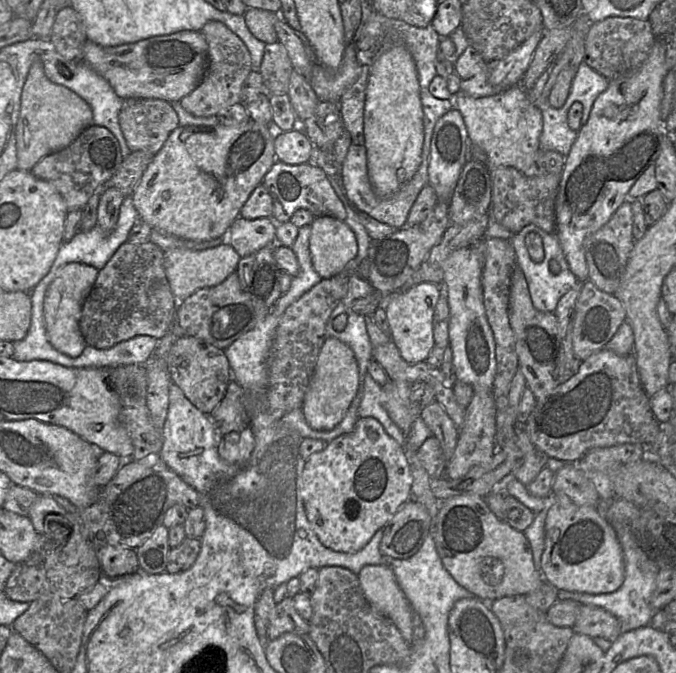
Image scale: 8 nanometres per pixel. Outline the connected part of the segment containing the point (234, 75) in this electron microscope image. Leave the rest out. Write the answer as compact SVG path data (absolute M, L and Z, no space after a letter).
M208 21L201 29L208 45L208 64L200 84L180 100L181 106L197 117L210 117L241 102L242 85L252 71L250 53L244 42L226 25Z

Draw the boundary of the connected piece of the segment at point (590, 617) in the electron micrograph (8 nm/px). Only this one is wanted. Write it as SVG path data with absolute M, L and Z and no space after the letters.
M580 605L573 630L575 633L591 638L605 638L611 642L622 634L615 616L602 608L588 605Z

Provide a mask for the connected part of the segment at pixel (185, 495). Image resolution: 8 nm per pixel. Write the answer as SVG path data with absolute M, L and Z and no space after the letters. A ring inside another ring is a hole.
M151 454L140 460L122 466L113 478L102 487L98 500L91 506L70 513L71 533L67 541L56 543L48 537L40 537L30 556L16 564L7 580L4 593L13 601L32 602L46 593L52 593L62 600L72 599L93 587L102 577L103 572L97 552L106 545L139 547L163 523L166 511L174 505L187 509L197 507L199 498L196 490L183 481L162 460L160 454Z

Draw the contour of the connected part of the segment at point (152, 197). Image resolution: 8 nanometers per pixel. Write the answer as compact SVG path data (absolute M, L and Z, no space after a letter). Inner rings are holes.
M252 119L246 124L232 126L178 126L153 157L131 194L139 220L147 223L152 230L196 242L226 237L250 194L277 161L274 139L282 132L285 131L273 121L263 125Z

